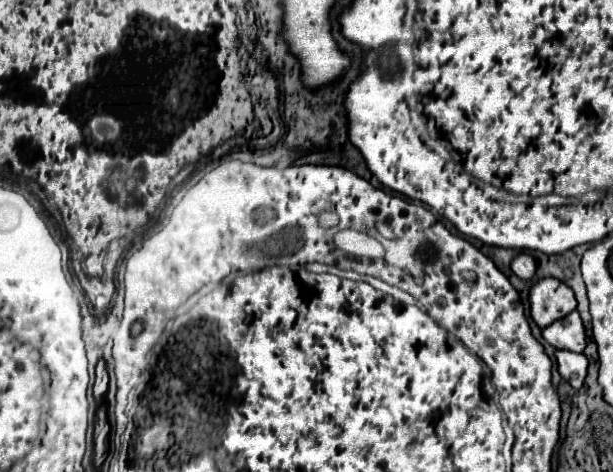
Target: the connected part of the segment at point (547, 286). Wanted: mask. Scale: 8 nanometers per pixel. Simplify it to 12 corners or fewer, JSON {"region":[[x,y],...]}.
{"region":[[543,278],[529,290],[531,318],[543,328],[573,312],[567,284]]}

